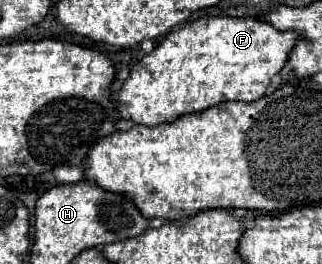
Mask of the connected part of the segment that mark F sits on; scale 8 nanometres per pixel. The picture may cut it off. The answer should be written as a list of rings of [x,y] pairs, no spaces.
[[[199,17],[173,29],[149,55],[131,67],[129,77],[121,81],[115,107],[119,113],[127,113],[137,125],[159,125],[183,113],[199,113],[223,101],[257,101],[263,97],[271,77],[285,65],[297,39],[299,35],[295,31],[277,31],[269,23],[253,17]]]

